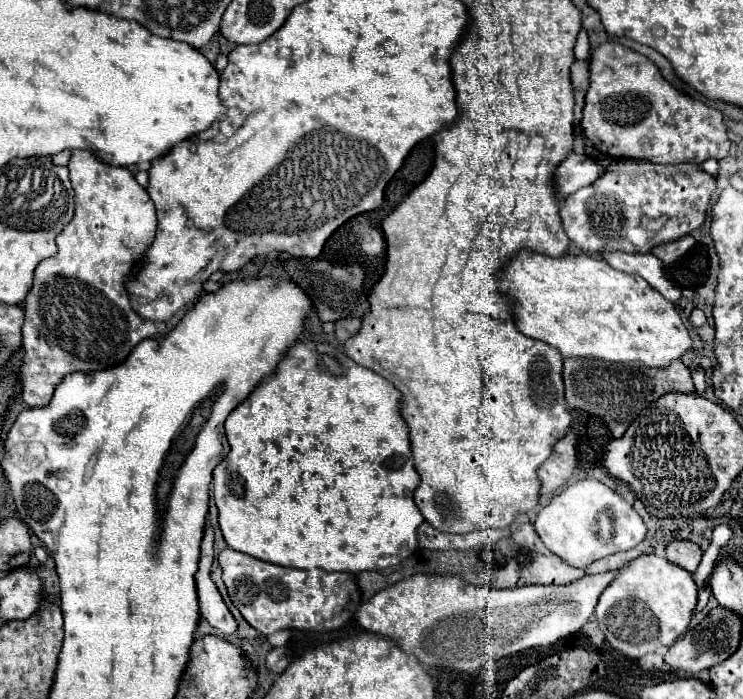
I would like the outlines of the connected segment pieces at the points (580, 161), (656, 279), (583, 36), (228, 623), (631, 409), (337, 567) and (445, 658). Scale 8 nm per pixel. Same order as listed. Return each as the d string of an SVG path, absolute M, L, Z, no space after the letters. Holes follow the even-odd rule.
M568 154L568 158L556 170L556 188L560 196L568 196L588 184L592 184L600 176L600 164L586 154Z
M612 252L604 254L604 258L616 268L626 274L642 276L652 288L656 288L664 298L670 302L680 300L680 288L666 276L664 262L656 258L654 254L624 254L624 252Z
M582 28L580 34L578 34L578 42L576 42L576 46L574 46L576 60L584 60L584 58L588 58L588 52L590 52L590 46L588 46L588 34L586 34L586 30Z
M202 558L198 572L196 572L196 590L198 590L198 604L200 604L200 616L222 634L234 634L236 632L236 620L230 614L228 606L222 600L222 594L218 592L216 584L210 580L210 560Z
M566 358L564 360L564 384L566 384L566 402L570 408L580 408L588 414L600 416L614 438L620 438L630 422L658 398L676 392L692 394L694 382L690 368L682 360L672 362L668 368L646 368L640 364L612 364L610 368L592 368L588 358ZM592 368L592 370L588 370Z
M296 342L278 364L276 372L266 378L232 414L226 418L226 436L230 442L230 454L216 466L214 470L214 500L218 506L218 522L224 534L224 540L230 548L260 558L264 562L290 566L290 568L322 568L332 572L352 572L358 574L362 570L382 570L394 564L400 564L416 550L416 528L424 522L422 514L418 512L412 492L416 490L420 478L414 470L414 456L410 448L410 428L402 416L402 394L396 386L382 378L380 374L358 366L352 358L348 358L342 350L330 344L316 344L316 342Z
M604 572L594 576L584 576L572 586L522 586L512 590L488 590L480 586L462 584L458 576L424 576L416 574L392 588L380 590L370 600L366 600L356 612L356 620L362 628L386 634L394 638L404 650L416 654L424 666L444 666L460 672L474 674L484 664L510 656L514 652L548 646L568 634L578 632L588 618L594 614L598 596L614 580L616 572Z

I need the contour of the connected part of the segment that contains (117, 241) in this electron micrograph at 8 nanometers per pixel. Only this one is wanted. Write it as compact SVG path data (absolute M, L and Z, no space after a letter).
M74 150L68 162L68 170L74 188L74 218L56 238L58 252L36 266L32 288L24 300L22 334L26 356L20 366L20 382L22 400L28 406L48 404L52 398L52 390L66 374L78 370L94 372L116 366L140 340L158 336L158 328L154 322L144 320L136 312L132 312L122 284L134 272L132 264L138 264L142 260L144 250L154 238L156 210L148 192L136 182L130 170L104 164L88 150Z

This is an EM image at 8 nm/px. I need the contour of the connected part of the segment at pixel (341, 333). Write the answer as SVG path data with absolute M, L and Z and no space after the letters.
M344 318L344 320L338 320L336 322L336 338L340 342L346 342L348 338L356 336L358 330L360 330L360 318Z

